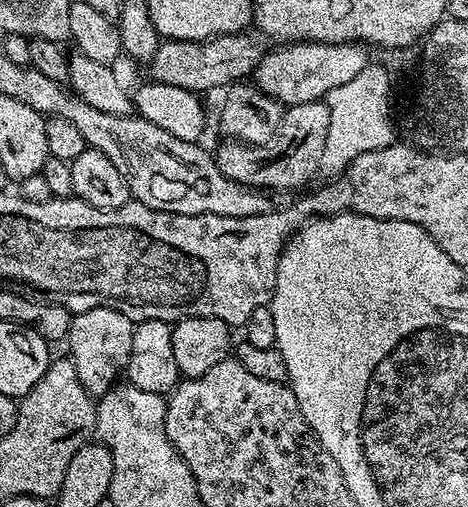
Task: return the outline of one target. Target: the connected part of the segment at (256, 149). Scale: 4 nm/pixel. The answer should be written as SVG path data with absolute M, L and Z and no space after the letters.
M326 102L306 103L284 110L277 133L273 133L269 141L254 145L223 141L213 158L225 177L246 187L294 192L295 187L305 186L315 174L320 174L328 133L329 109Z

